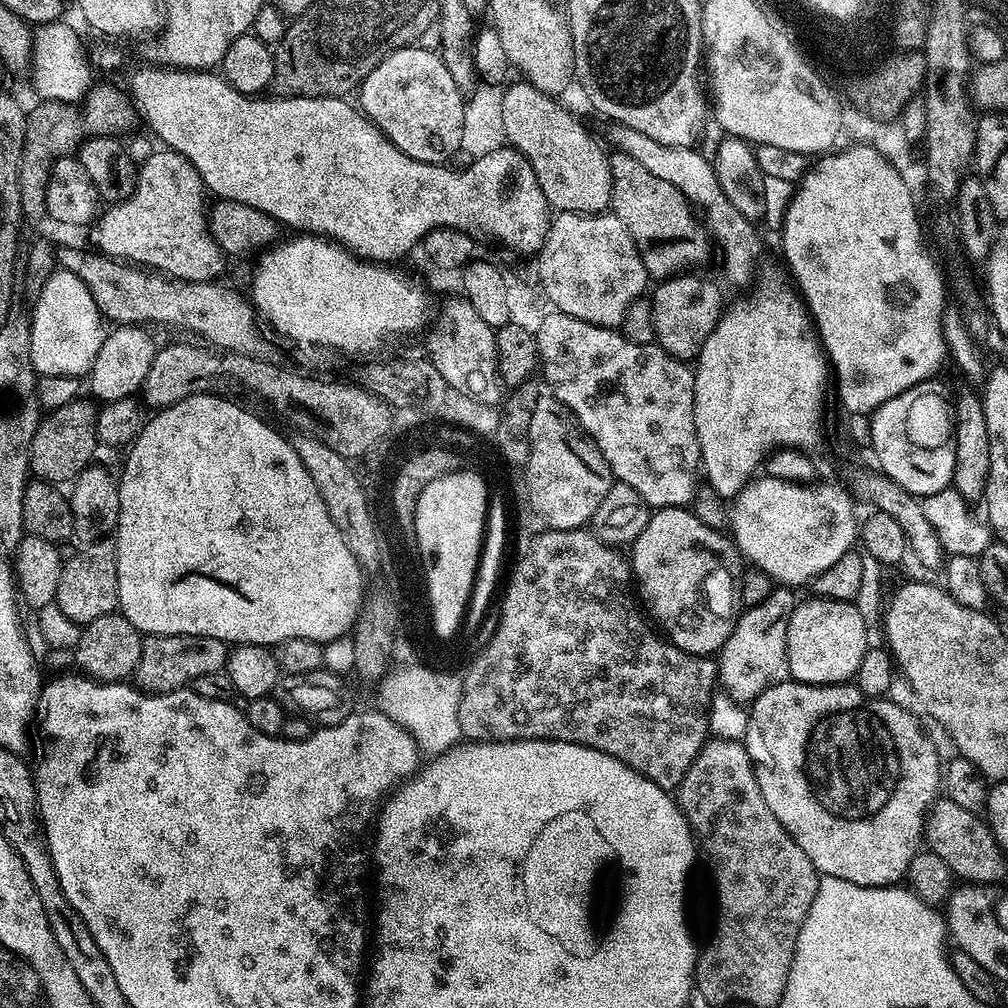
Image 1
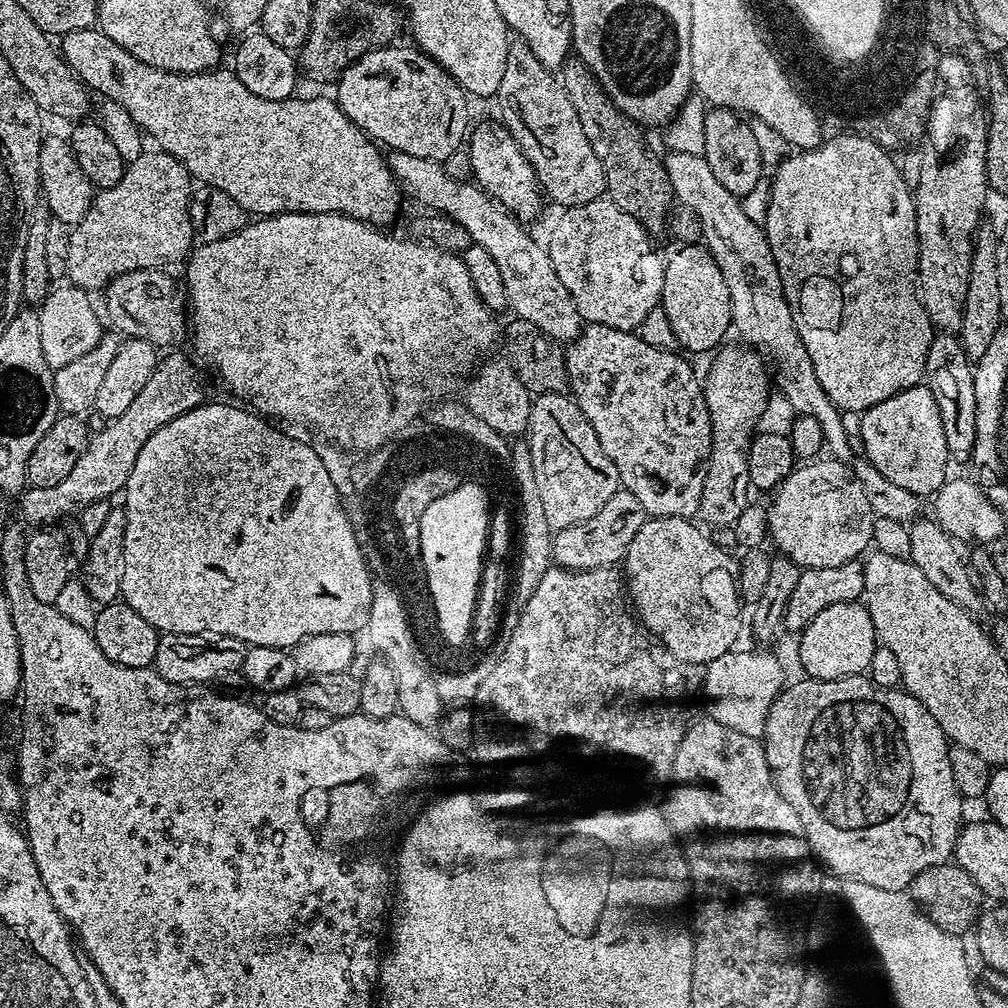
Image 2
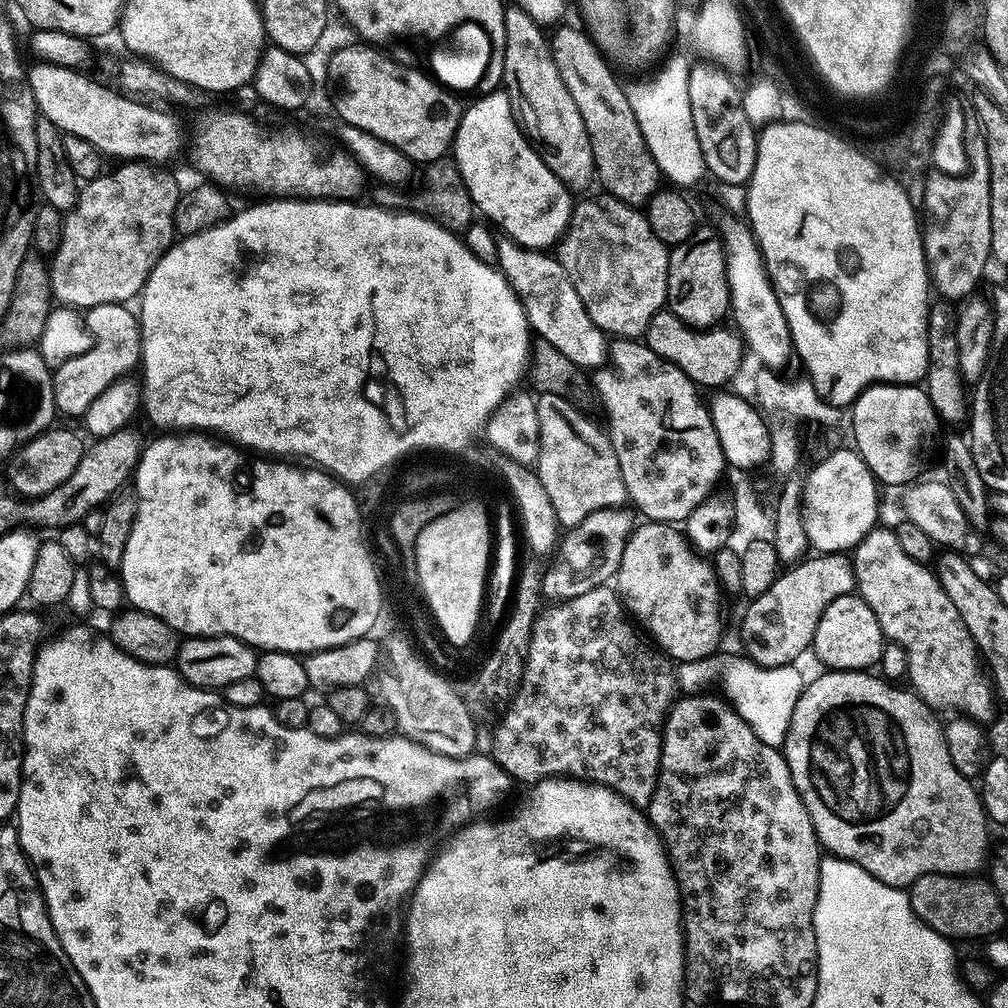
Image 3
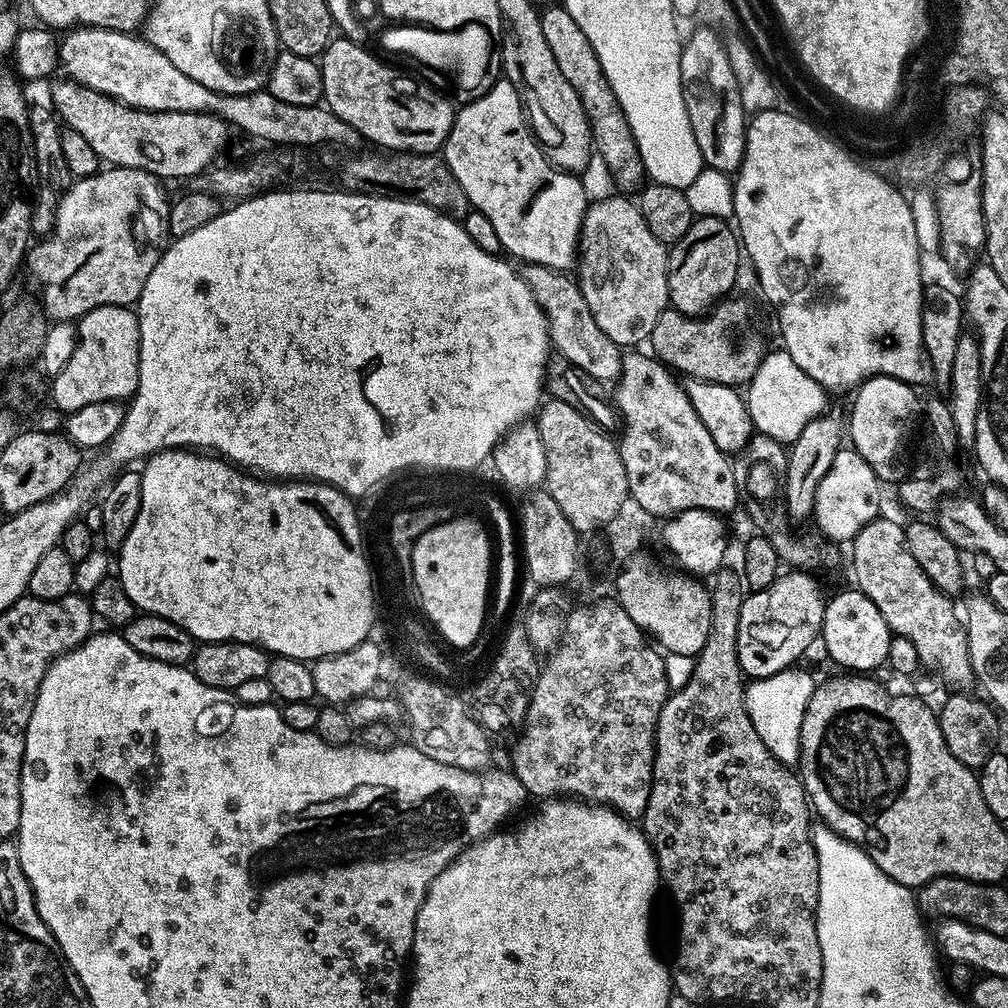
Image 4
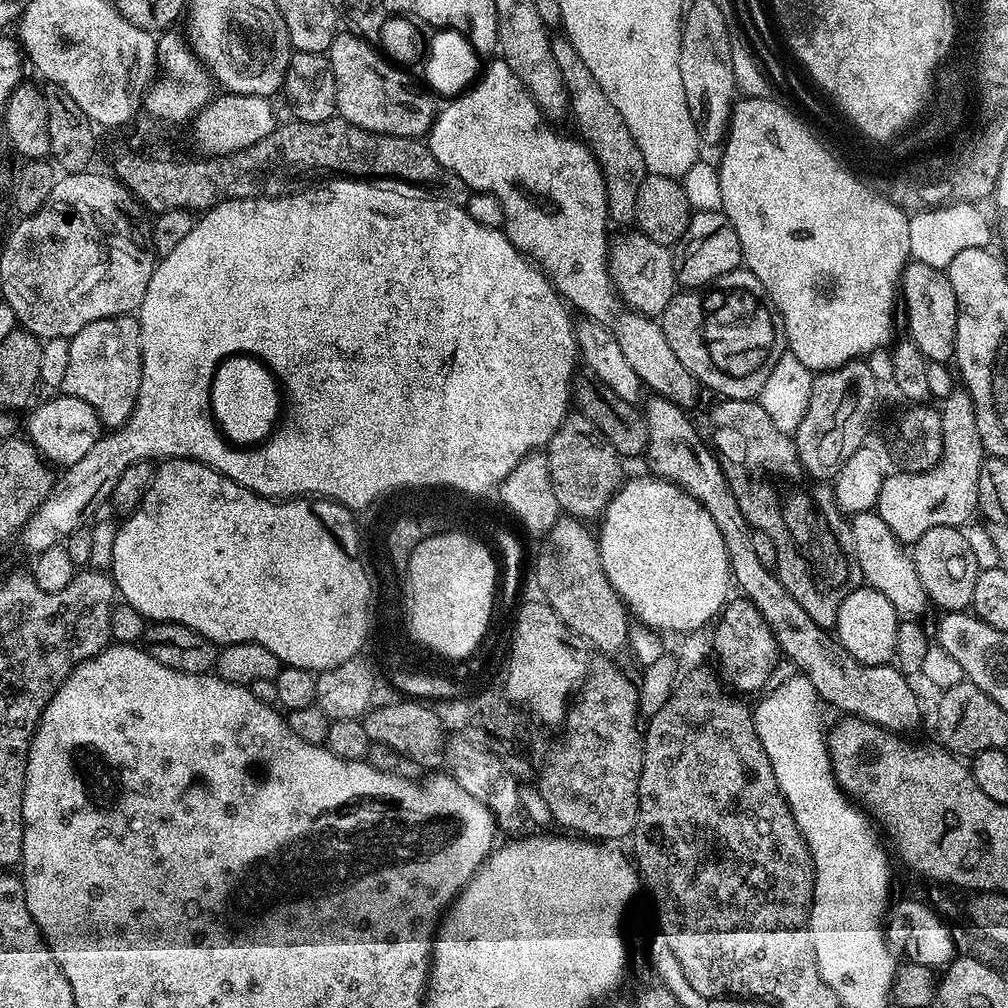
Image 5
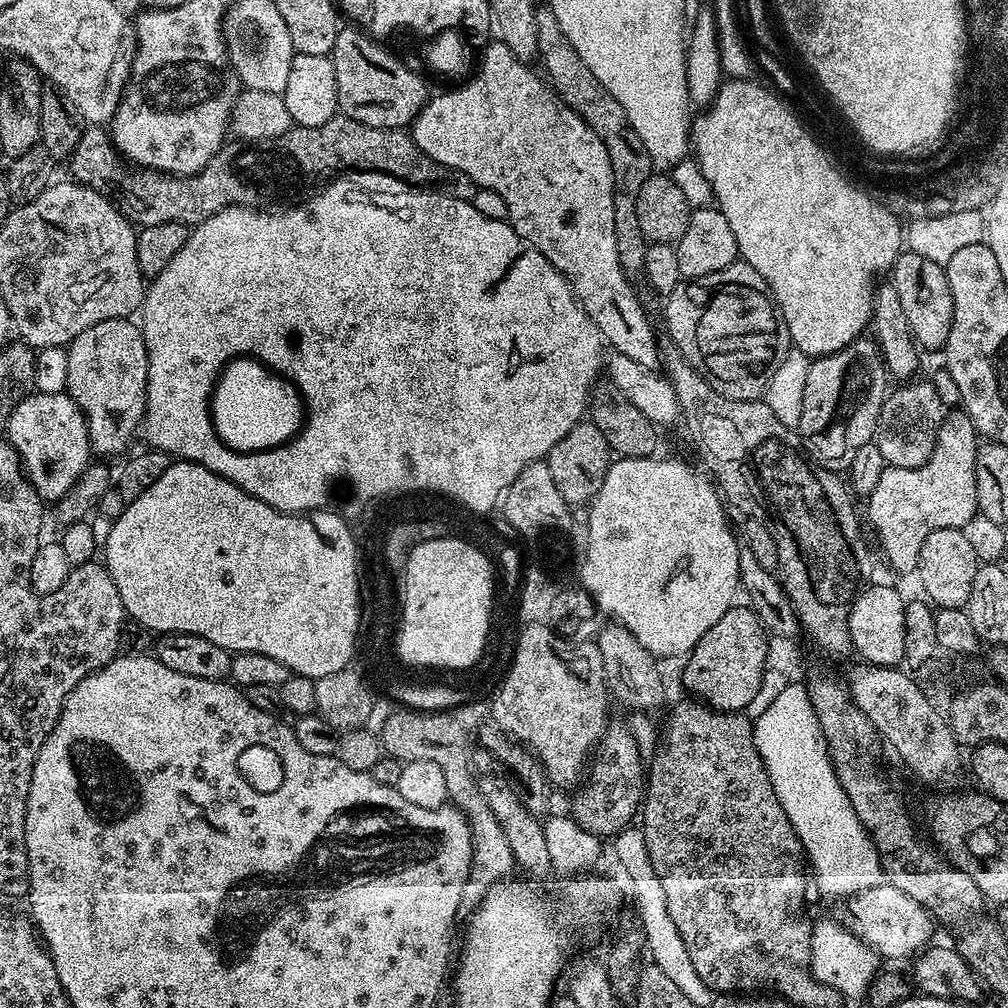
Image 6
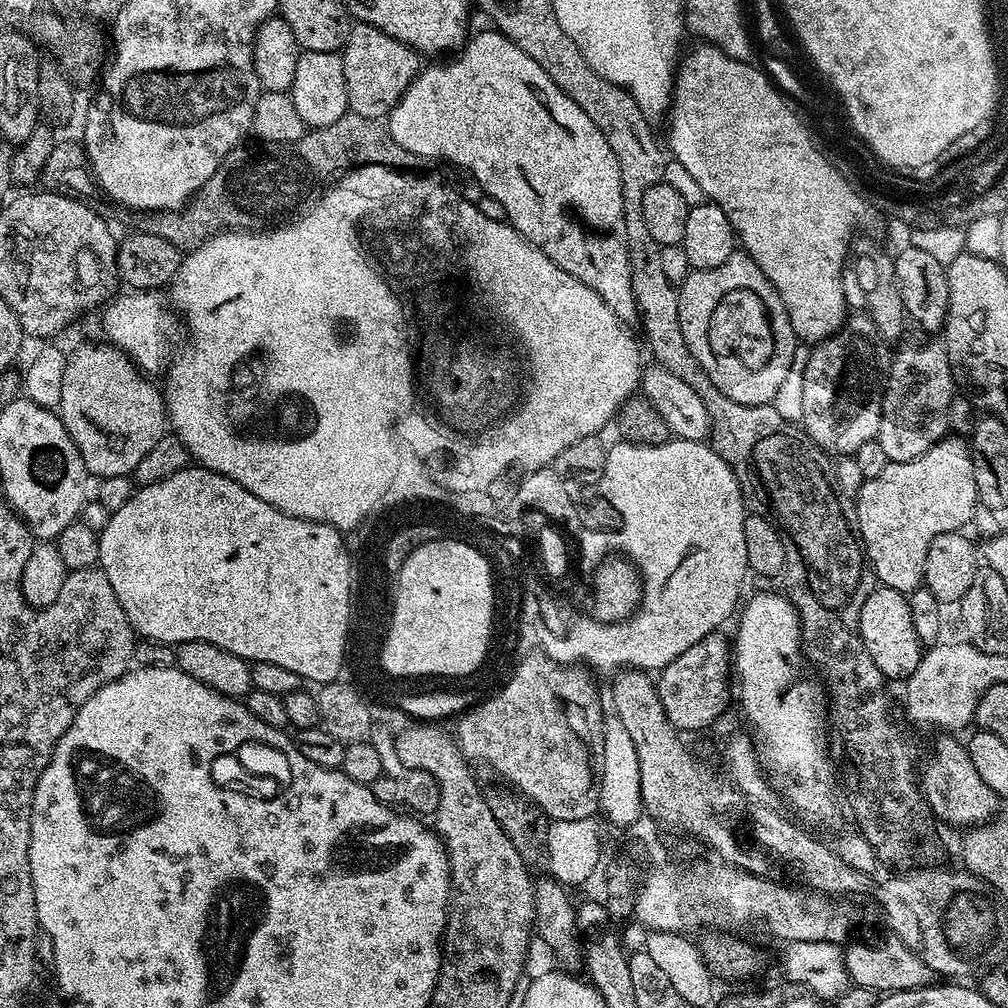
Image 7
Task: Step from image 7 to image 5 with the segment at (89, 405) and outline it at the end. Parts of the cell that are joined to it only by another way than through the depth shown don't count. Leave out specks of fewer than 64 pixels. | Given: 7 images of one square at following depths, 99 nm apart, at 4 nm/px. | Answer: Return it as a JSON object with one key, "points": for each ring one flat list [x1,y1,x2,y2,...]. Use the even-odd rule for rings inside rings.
{"points":[[135,315,108,316,105,320,90,322,78,334,70,337,70,366,66,369,66,378,62,378,60,388,63,395,82,398,82,402,90,402,98,414,101,425,105,429,121,428,130,418,138,398,138,386,142,382,142,350,140,349,140,321]]}

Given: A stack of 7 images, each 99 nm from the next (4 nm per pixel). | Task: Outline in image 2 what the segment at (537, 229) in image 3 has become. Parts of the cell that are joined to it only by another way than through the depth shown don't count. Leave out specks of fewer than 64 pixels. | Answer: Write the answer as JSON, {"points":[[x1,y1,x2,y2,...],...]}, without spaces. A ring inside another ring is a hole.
{"points":[[503,123,480,124,471,129,466,150,470,154,472,176,493,200,497,200,507,212,511,212,517,220,529,222,540,212,542,189,536,183,536,175,530,162,516,145,516,139,508,133]]}

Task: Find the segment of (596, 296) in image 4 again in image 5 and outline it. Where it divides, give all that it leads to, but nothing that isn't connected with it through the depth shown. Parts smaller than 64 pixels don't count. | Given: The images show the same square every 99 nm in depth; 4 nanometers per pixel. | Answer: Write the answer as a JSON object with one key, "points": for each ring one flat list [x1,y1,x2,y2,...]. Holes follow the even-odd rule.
{"points":[[624,230,621,236,613,235,608,245,608,273,619,299,634,312,659,317,666,310,677,291,676,271,672,265,673,249,646,238,639,230]]}

